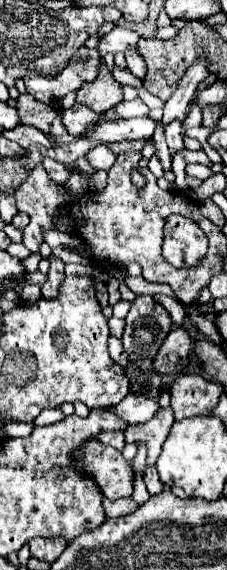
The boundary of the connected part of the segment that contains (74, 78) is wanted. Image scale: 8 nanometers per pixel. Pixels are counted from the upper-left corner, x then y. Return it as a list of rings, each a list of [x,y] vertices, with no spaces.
[[[81,46],[73,58],[69,60],[67,68],[57,76],[41,76],[41,74],[27,74],[23,78],[27,92],[35,96],[43,104],[55,106],[63,100],[69,92],[79,90],[83,84],[93,82],[99,76],[101,68],[101,54],[95,48]]]

